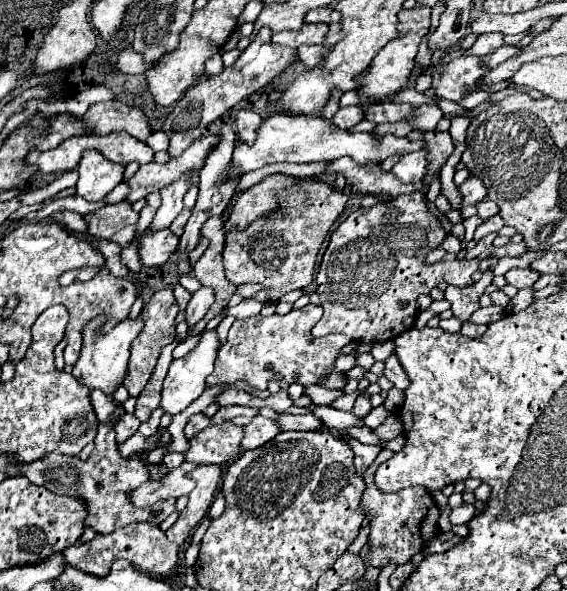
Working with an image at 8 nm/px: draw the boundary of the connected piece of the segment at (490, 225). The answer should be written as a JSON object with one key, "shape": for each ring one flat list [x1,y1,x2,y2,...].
{"shape":[[494,215,494,217,490,217,490,219,486,219,480,227,478,227,478,237,482,239,484,235,488,235,488,233,496,233,496,231,500,231,504,227,504,223,502,223,502,217,500,215]]}

